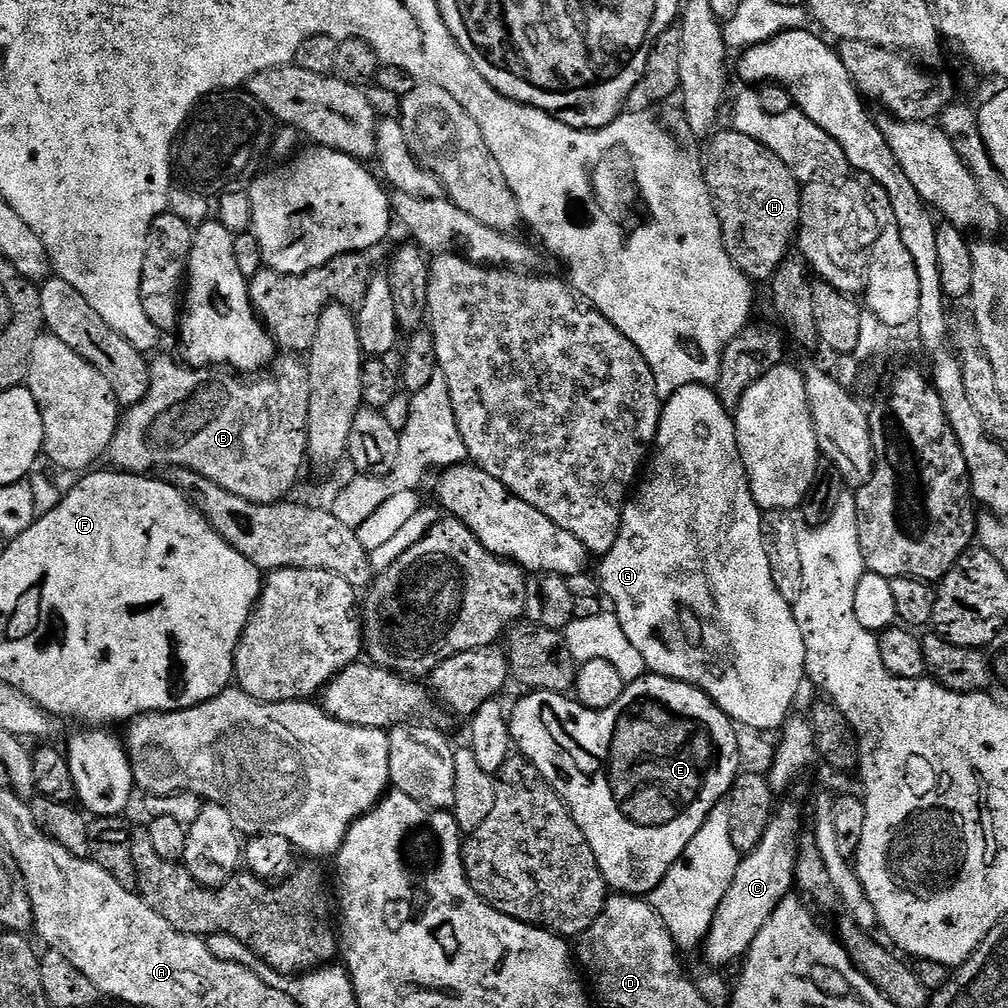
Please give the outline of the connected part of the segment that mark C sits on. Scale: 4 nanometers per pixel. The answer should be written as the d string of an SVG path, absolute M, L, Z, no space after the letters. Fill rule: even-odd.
M784 804L775 809L766 826L758 846L741 859L738 874L726 898L714 914L714 922L708 930L708 937L702 945L702 953L709 960L711 967L723 969L723 964L743 961L748 955L758 930L766 926L770 914L784 901L784 897L793 891L796 878L796 853L800 836L800 808L796 804Z

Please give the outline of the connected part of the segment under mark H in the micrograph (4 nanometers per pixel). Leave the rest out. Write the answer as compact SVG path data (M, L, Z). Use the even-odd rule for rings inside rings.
M733 128L719 129L711 140L702 167L713 198L723 244L731 261L749 280L771 280L797 235L802 186L773 151Z

